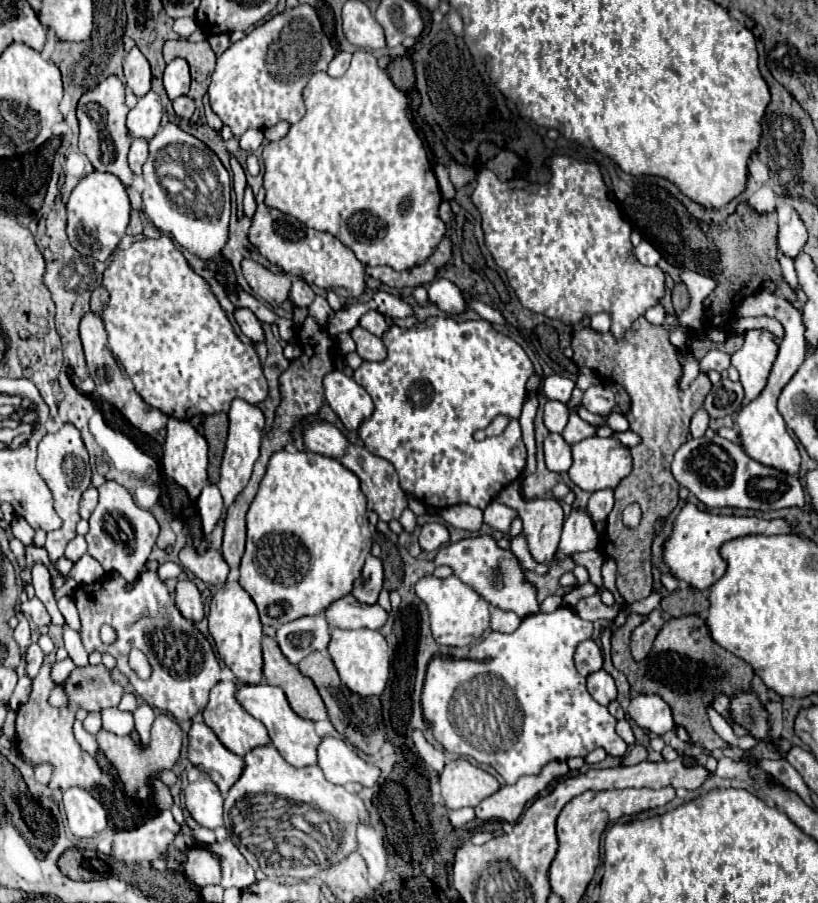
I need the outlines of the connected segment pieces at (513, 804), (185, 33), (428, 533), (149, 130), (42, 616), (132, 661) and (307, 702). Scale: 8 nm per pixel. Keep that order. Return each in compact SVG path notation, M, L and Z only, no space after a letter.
M549 762L539 776L521 776L511 786L501 786L495 794L485 798L475 806L475 816L479 820L505 820L515 824L521 816L525 804L535 798L543 788L547 788L555 778L567 776L567 762Z
M179 18L179 20L175 20L173 30L175 30L179 36L189 38L189 36L197 30L197 22L195 22L195 18Z
M425 524L421 528L421 534L419 534L419 544L425 552L431 552L431 550L437 550L441 548L443 544L449 542L449 532L443 524Z
M151 90L143 98L139 98L137 106L127 114L127 128L131 136L151 140L159 130L161 116L163 116L161 98Z
M37 598L25 602L25 604L21 606L21 610L23 610L25 614L29 614L31 620L35 620L37 626L49 626L49 624L51 624L51 616L49 616L47 608L45 608L43 602L37 600Z
M133 648L129 652L129 666L137 672L139 678L147 678L151 674L151 666L149 666L149 662L147 662L147 658L145 658L145 654L141 650Z
M263 636L263 662L265 680L285 692L289 706L297 716L313 722L327 718L325 704L311 678L303 676L297 666L291 666L291 662L283 658L279 644L269 636Z

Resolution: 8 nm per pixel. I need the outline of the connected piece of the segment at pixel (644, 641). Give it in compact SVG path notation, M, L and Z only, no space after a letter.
M653 610L647 616L647 620L631 632L631 654L635 660L643 660L649 654L663 624L665 624L665 618L663 618L661 610Z

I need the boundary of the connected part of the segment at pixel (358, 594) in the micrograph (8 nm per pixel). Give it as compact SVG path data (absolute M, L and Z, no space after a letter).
M369 556L365 566L363 566L363 574L355 582L355 588L353 588L351 594L361 604L375 604L381 588L383 588L383 566L381 566L381 560L375 558L375 556Z

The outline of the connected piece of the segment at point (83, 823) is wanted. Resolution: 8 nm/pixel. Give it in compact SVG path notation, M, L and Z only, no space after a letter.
M69 788L63 794L63 806L73 836L91 838L105 830L107 812L85 788Z

